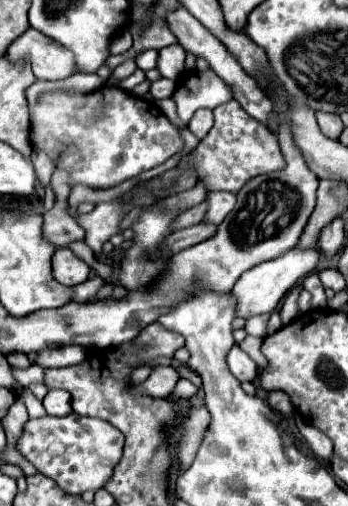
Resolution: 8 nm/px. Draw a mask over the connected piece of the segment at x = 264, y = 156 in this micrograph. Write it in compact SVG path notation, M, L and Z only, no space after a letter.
M232 99L228 103L222 103L220 107L214 109L214 115L216 123L212 131L206 135L206 139L198 143L192 155L198 177L206 183L208 191L238 193L240 187L244 187L250 179L254 179L254 175L280 171L286 165L276 135L262 123L252 119L240 107L238 101Z

